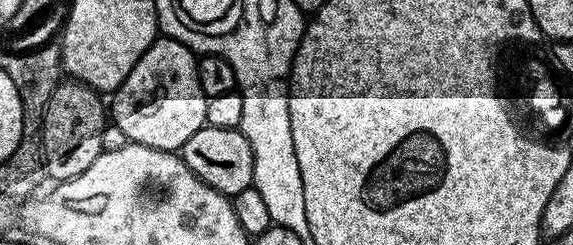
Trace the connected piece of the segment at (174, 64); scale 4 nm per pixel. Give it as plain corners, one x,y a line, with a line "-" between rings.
158,38
153,41
111,96
111,120
123,130
126,141
177,152
195,130
206,127
207,97
199,86
197,61
193,49
178,40

